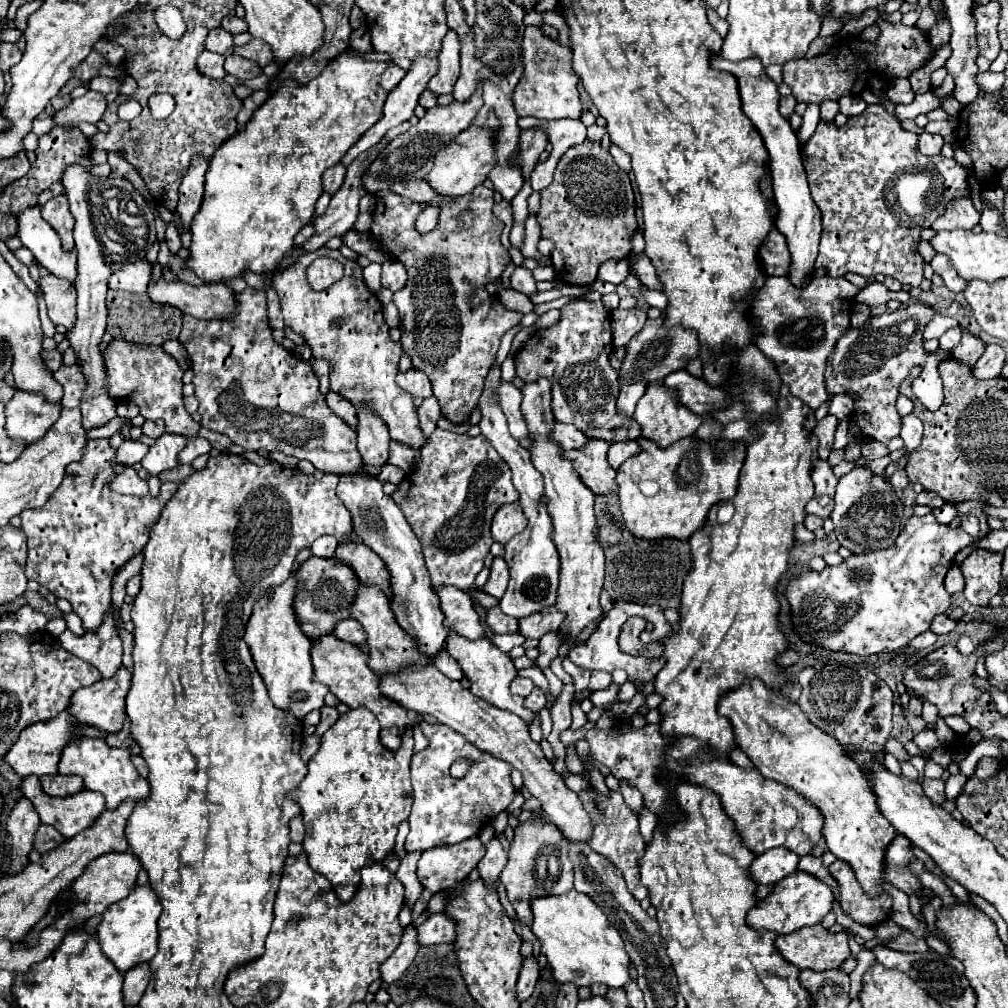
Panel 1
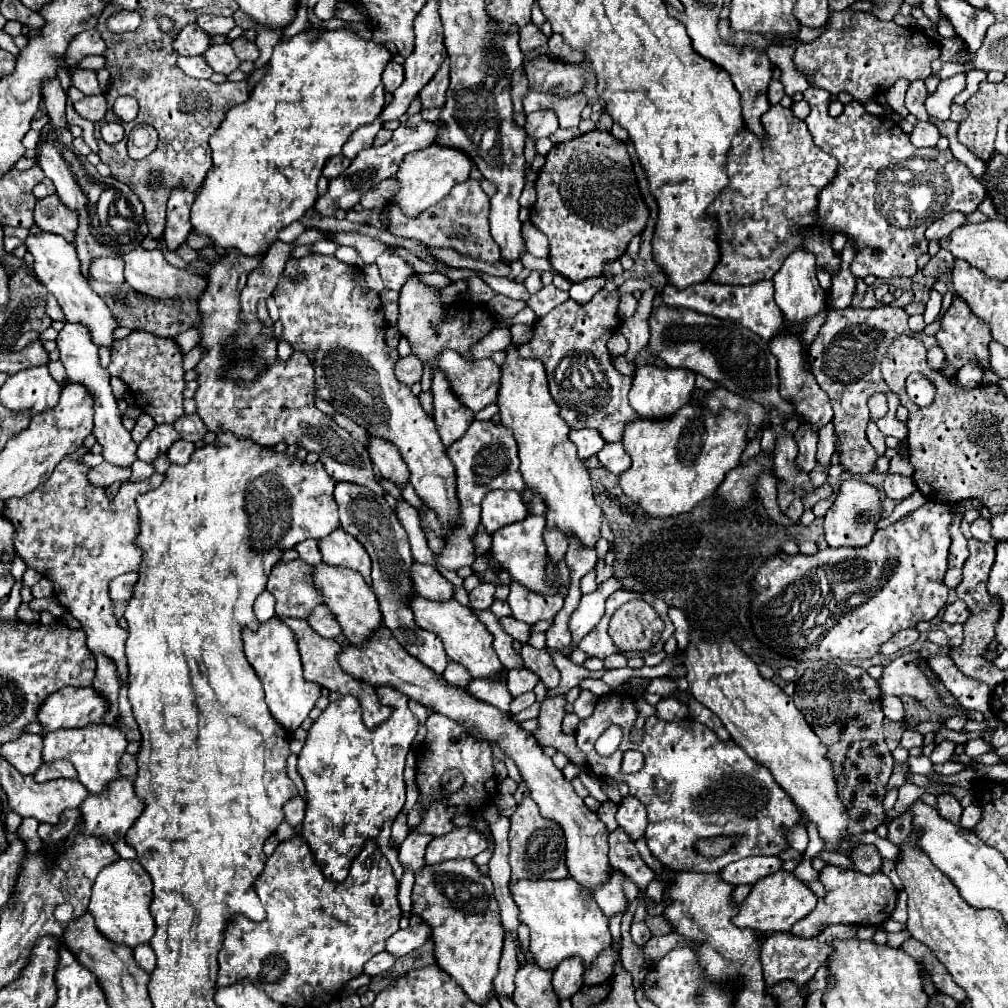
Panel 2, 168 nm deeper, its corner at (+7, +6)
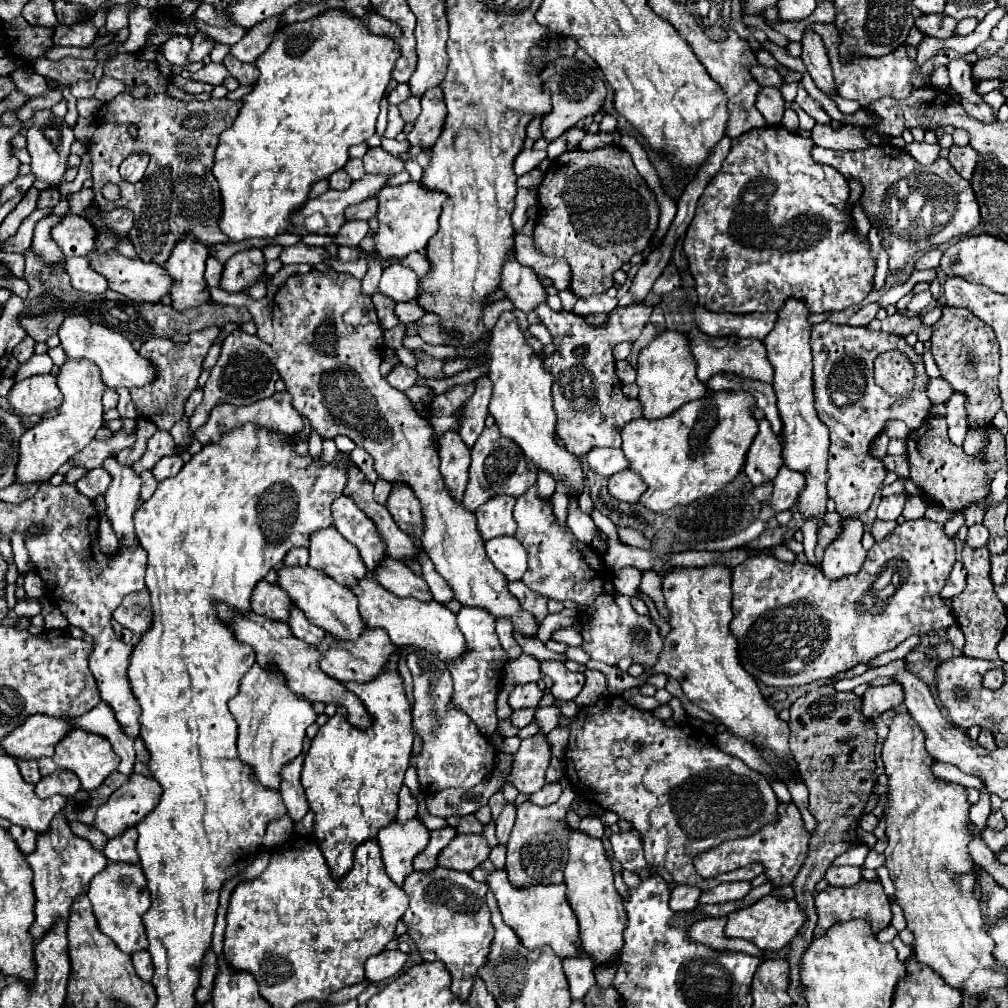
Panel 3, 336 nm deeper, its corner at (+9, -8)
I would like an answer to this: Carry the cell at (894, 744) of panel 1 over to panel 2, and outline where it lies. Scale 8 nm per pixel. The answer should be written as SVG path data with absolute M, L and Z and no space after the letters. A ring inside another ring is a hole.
M894 762L894 772L892 772L892 778L890 778L888 786L890 786L890 788L900 788L900 786L906 782L908 772L910 772L910 768L908 768L908 764L906 764L906 762L904 762L904 764Z

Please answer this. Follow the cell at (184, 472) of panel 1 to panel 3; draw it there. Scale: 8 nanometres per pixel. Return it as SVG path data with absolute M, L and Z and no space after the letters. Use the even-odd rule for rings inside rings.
M146 470L146 472L142 472L140 474L140 478L142 478L142 494L140 494L140 498L142 500L148 500L152 494L154 494L154 490L156 490L156 480L154 480L154 476L152 476L152 472L150 470Z

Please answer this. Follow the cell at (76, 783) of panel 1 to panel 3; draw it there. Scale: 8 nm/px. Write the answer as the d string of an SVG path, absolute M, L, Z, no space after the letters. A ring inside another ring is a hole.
M56 770L52 772L50 776L42 778L38 784L36 784L36 792L44 792L44 794L38 794L42 798L48 798L48 796L54 796L54 794L60 794L60 796L74 796L76 792L80 790L80 780L78 776L74 776L74 772L70 770Z

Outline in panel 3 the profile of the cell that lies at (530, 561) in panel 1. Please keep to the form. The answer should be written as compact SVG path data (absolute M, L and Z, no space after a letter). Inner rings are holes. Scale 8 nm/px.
M514 536L492 538L486 542L486 554L508 580L522 580L526 572L526 550Z

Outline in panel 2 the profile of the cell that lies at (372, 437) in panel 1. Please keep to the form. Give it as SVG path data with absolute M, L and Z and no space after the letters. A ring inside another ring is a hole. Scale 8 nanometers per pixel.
M368 434L368 456L372 460L374 466L378 466L380 474L388 480L392 480L394 484L404 484L410 478L408 466L404 466L404 460L400 458L400 452L396 450L396 446L392 446L392 442Z

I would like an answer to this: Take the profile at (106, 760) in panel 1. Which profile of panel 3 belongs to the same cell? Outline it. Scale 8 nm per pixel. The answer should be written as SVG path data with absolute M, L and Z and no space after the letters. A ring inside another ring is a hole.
M70 730L70 734L66 734L58 742L54 756L40 758L38 766L40 766L42 776L52 774L56 768L72 770L78 774L78 778L82 782L82 790L96 790L118 768L118 756L114 754L114 750L110 748L110 742L104 736L92 734L92 732L82 732L82 730Z

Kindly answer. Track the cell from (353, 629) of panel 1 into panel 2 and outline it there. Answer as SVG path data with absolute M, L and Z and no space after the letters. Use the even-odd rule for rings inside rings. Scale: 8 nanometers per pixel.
M324 604L316 606L316 610L312 612L312 616L308 616L306 620L324 638L336 638L336 636L342 634L342 628L340 628L338 620L332 616L332 612Z

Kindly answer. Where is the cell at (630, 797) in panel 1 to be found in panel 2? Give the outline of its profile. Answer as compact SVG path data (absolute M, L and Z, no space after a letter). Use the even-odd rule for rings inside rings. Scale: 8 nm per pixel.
M624 796L620 806L618 806L618 812L616 812L616 820L620 824L620 828L630 834L632 840L638 840L644 830L646 830L646 808L644 804L634 798L634 796Z

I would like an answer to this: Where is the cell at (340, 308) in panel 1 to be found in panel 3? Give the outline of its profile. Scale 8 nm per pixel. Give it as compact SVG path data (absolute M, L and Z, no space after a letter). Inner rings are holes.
M312 270L308 274L290 276L284 288L280 288L274 296L272 308L272 322L274 322L274 342L270 344L276 352L276 368L286 384L286 390L292 394L292 406L306 418L310 418L312 428L320 432L324 438L334 438L338 434L348 436L354 440L356 446L364 448L374 458L374 470L382 480L388 482L404 482L412 488L416 498L422 504L422 512L426 516L426 532L422 534L420 542L430 560L436 566L436 572L446 580L452 588L454 598L462 606L484 608L496 620L510 618L514 624L514 632L522 634L524 638L536 638L538 634L538 620L524 612L518 600L510 596L506 590L508 580L490 564L490 558L484 550L484 540L476 532L476 516L462 508L450 492L446 492L444 480L440 476L440 460L438 450L432 442L430 424L412 408L406 394L394 390L382 376L380 376L380 362L384 356L384 340L382 328L374 310L370 296L362 292L360 280L350 274L340 274L334 270L318 272Z

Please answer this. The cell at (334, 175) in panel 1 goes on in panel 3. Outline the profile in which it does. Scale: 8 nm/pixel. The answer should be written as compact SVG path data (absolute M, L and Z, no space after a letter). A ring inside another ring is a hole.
M344 170L334 172L334 176L330 176L328 180L330 180L330 188L334 188L334 190L346 190L352 184L352 178Z

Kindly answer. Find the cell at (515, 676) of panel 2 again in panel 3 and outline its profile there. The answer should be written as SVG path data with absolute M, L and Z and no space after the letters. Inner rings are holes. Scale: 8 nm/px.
M536 682L530 684L518 684L514 686L514 690L510 692L510 708L512 710L520 710L520 708L538 708L540 698L544 696L544 692L540 690L540 686Z

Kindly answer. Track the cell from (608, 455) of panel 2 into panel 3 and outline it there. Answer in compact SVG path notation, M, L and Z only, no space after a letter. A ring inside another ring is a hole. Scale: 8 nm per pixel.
M626 470L626 472L618 472L610 478L608 490L616 500L636 504L640 500L640 496L646 492L646 484L642 482L642 478L638 474L634 474L632 470Z

